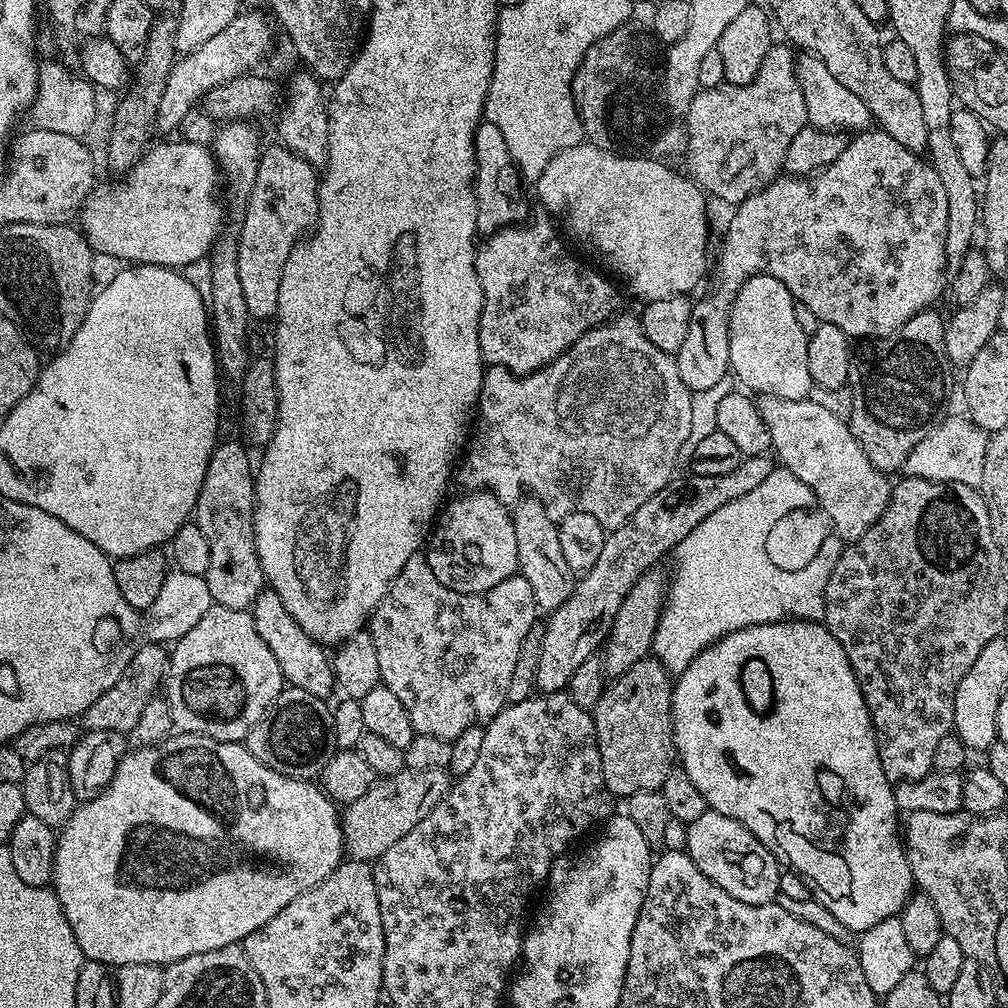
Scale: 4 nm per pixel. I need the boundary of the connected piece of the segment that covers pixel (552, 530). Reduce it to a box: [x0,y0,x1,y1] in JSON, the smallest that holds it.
[512,494,577,614]

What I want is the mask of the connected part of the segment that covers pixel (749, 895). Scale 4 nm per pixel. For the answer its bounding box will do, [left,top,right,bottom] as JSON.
[688,810,782,904]

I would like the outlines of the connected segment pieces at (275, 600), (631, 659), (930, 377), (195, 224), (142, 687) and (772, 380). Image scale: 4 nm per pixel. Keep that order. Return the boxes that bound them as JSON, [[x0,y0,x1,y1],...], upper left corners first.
[[250,586,334,698],[602,570,670,678],[846,310,950,473],[78,138,224,270],[82,643,169,734],[728,276,814,400]]

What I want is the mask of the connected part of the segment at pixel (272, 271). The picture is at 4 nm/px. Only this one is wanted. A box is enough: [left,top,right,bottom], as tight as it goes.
[236,147,318,321]

